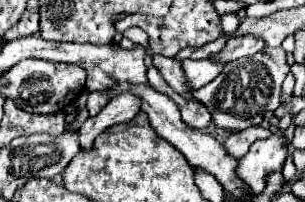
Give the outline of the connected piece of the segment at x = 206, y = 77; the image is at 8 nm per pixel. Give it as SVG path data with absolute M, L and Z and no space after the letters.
M185 59L185 75L187 84L192 89L199 89L208 83L211 83L219 73L223 65L217 63L205 63L209 59Z

